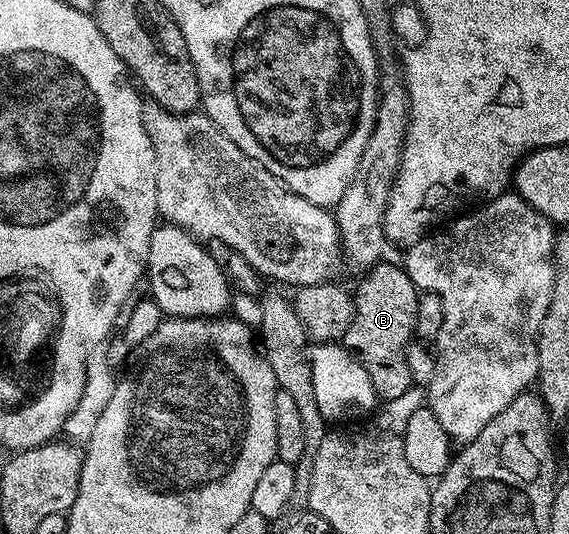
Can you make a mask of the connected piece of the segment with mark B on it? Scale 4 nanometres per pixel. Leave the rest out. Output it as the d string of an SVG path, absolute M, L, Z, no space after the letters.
M380 262L366 269L363 281L353 288L355 317L341 341L344 348L355 353L365 366L375 387L375 395L386 402L412 387L407 365L407 346L415 333L420 291L409 278L406 267Z

